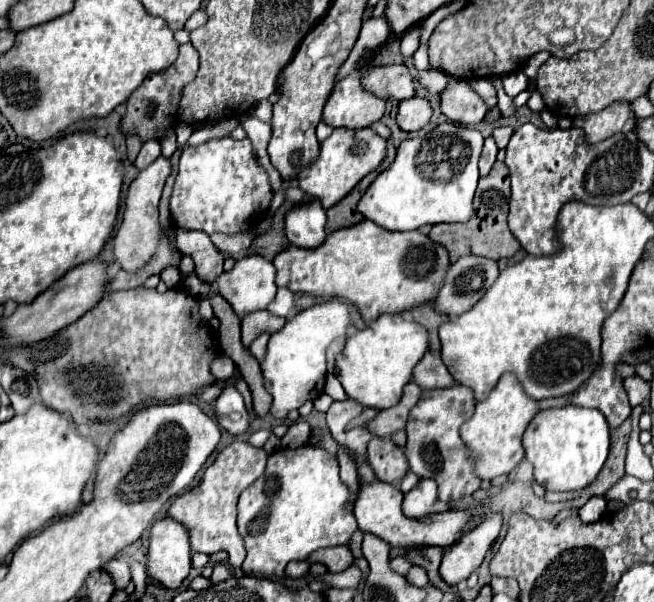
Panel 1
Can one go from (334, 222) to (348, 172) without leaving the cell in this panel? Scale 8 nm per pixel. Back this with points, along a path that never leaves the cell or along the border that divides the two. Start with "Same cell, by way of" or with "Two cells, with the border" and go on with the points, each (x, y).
Two cells, with the border (326, 210), (346, 197), (370, 171), (378, 168)

